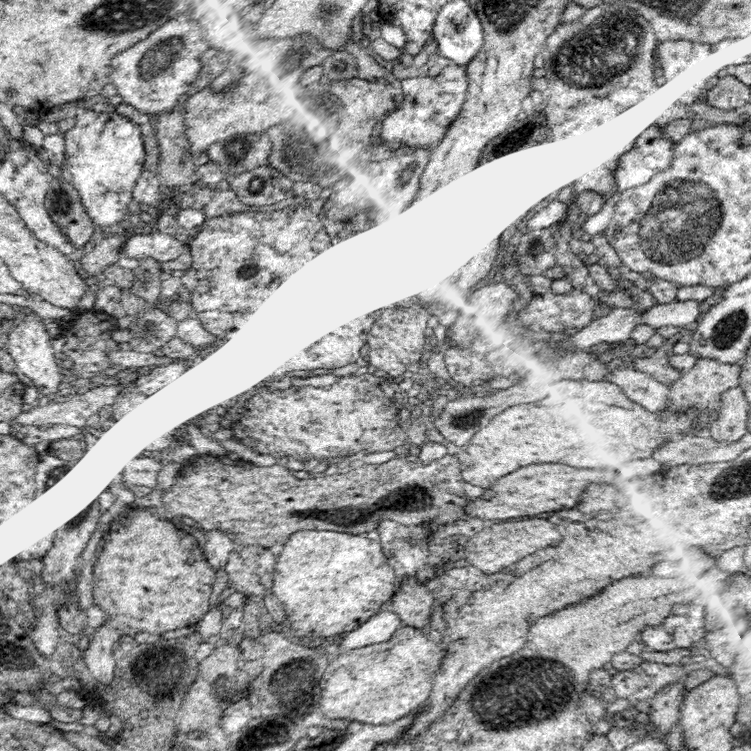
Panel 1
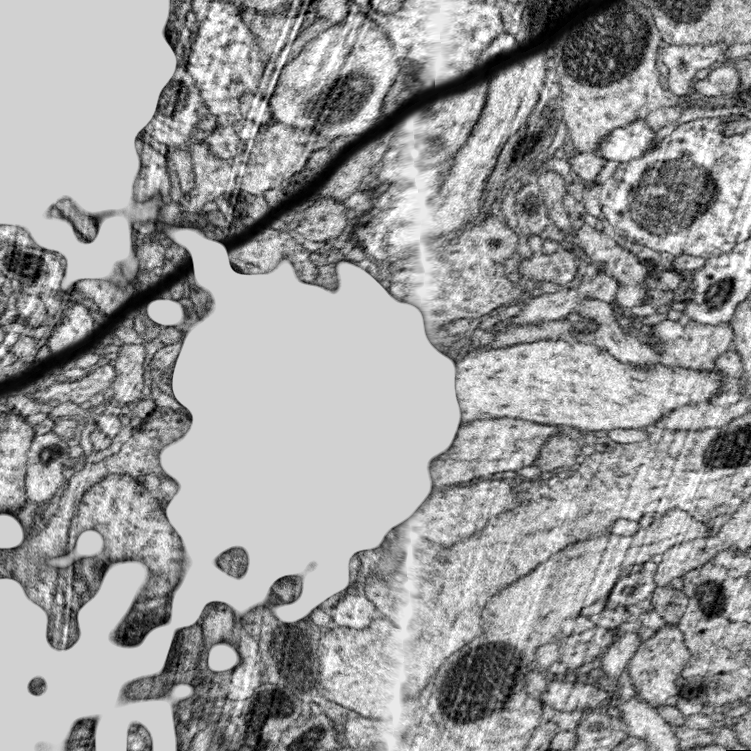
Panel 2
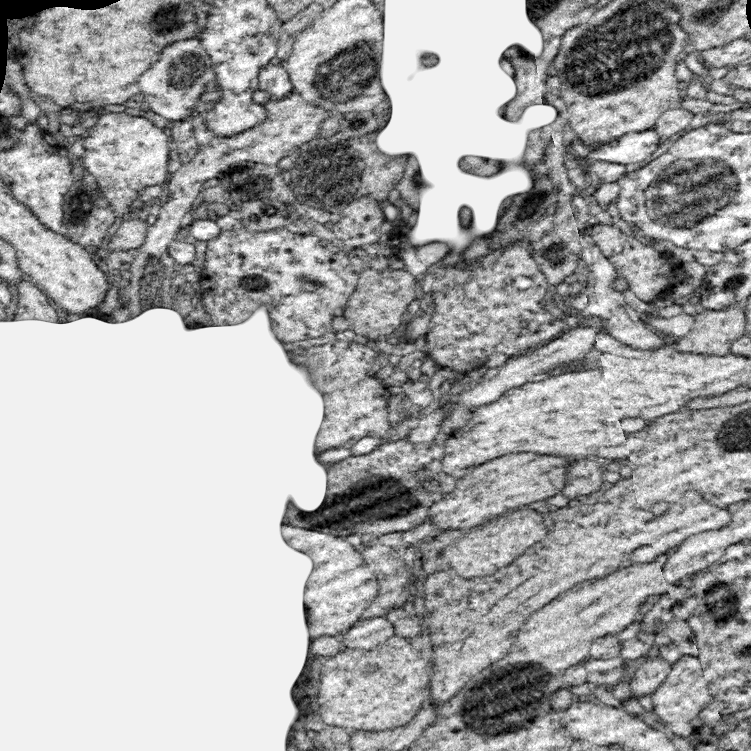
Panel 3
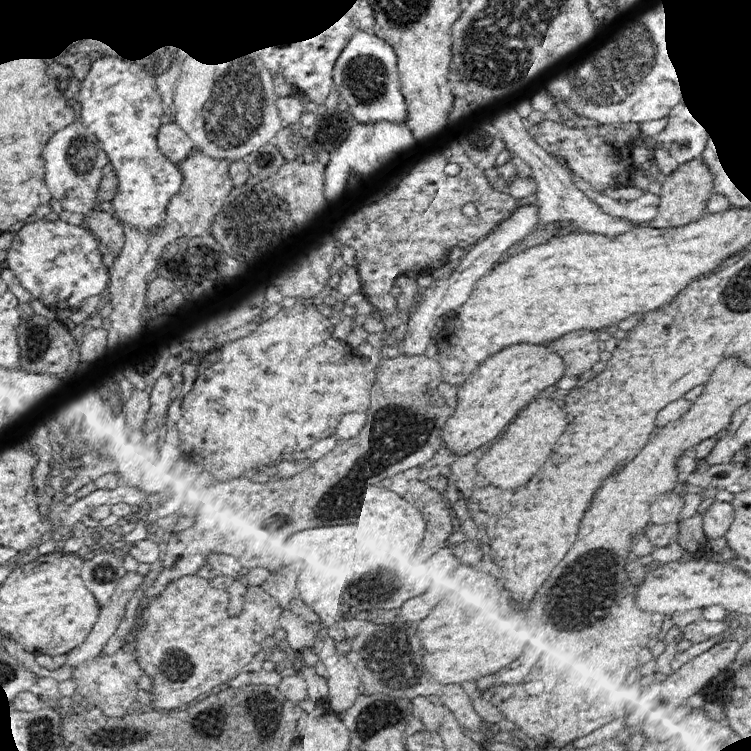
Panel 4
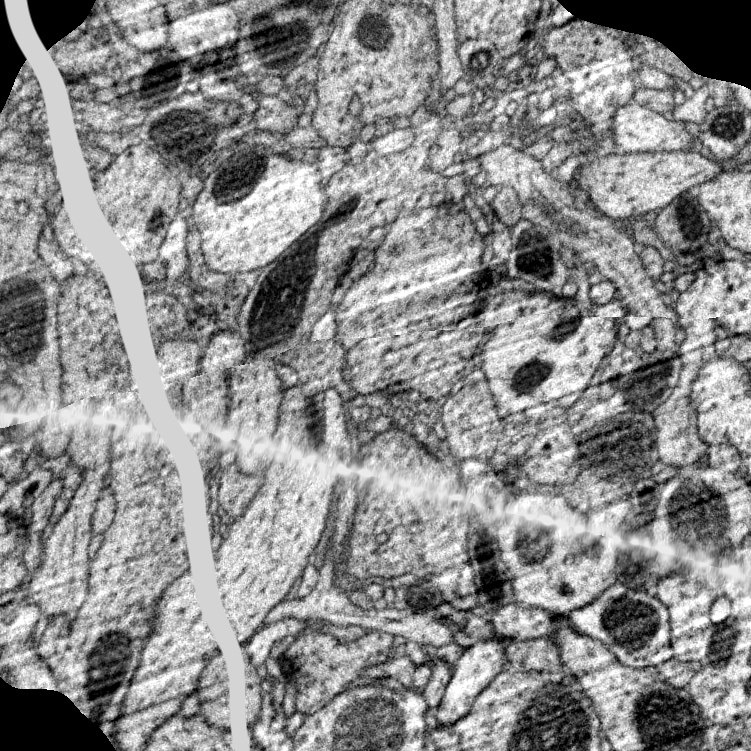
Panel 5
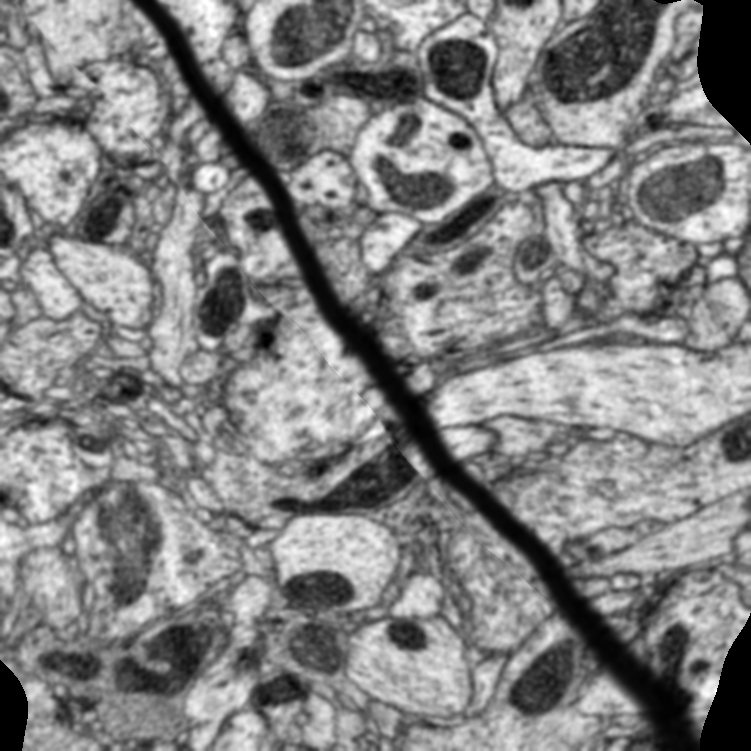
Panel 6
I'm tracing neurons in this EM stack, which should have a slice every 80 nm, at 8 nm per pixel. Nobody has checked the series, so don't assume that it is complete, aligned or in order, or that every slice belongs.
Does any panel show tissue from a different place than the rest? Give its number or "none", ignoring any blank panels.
none

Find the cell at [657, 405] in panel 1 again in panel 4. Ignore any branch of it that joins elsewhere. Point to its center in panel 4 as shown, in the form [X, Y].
[559, 199]

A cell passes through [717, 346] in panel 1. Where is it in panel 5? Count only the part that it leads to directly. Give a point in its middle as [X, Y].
[269, 732]

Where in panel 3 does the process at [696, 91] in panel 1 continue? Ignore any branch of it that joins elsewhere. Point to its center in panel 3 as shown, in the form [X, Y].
[700, 62]

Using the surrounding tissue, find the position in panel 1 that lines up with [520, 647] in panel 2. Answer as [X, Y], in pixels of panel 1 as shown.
[572, 661]

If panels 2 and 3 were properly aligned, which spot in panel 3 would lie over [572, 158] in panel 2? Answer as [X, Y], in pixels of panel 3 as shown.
[580, 168]

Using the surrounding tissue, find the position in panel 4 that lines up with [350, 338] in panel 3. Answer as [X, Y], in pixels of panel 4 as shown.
[290, 310]

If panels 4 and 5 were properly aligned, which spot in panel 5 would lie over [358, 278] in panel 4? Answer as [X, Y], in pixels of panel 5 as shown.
[417, 443]

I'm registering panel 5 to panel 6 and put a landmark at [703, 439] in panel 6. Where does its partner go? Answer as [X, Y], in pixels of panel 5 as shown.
[143, 625]

